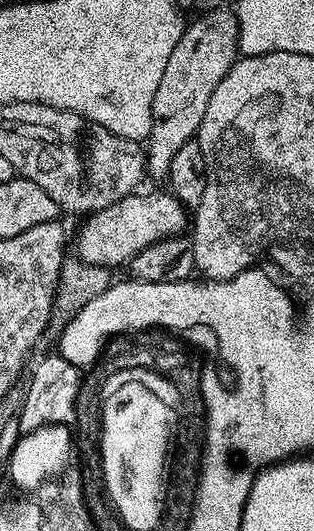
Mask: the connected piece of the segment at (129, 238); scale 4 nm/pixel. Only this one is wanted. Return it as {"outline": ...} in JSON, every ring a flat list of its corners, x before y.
{"outline":[[170,192,151,193,148,197,139,197,140,195,132,195,125,199,117,199,117,203,113,203,109,207,105,207,101,211,90,214,86,218,87,223,83,230,79,233,79,238,74,238,73,249,79,260,85,263,93,263,100,265,109,270,114,270,115,265,126,266,133,259,133,255,137,255,137,251,145,251,145,247,149,247,158,241,164,241,166,237,177,237,184,232,183,228,188,228,189,213,176,197,171,196]]}

